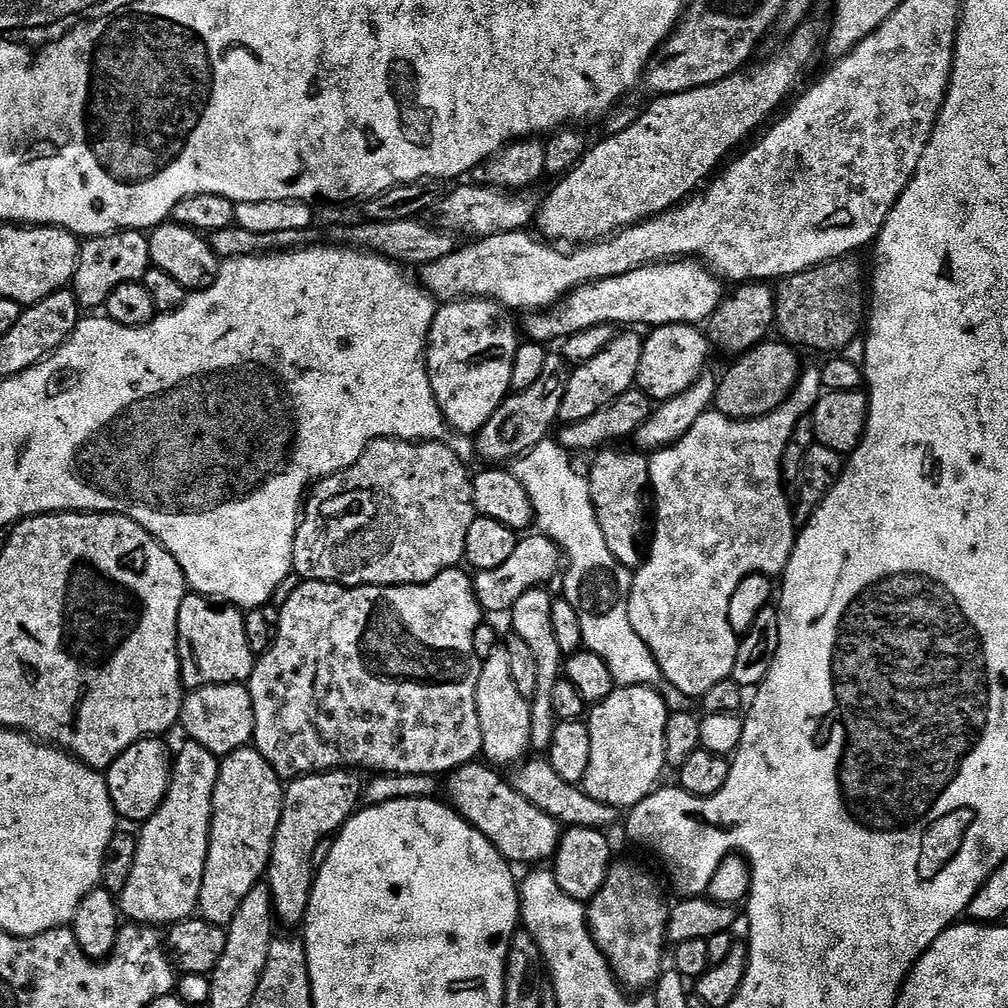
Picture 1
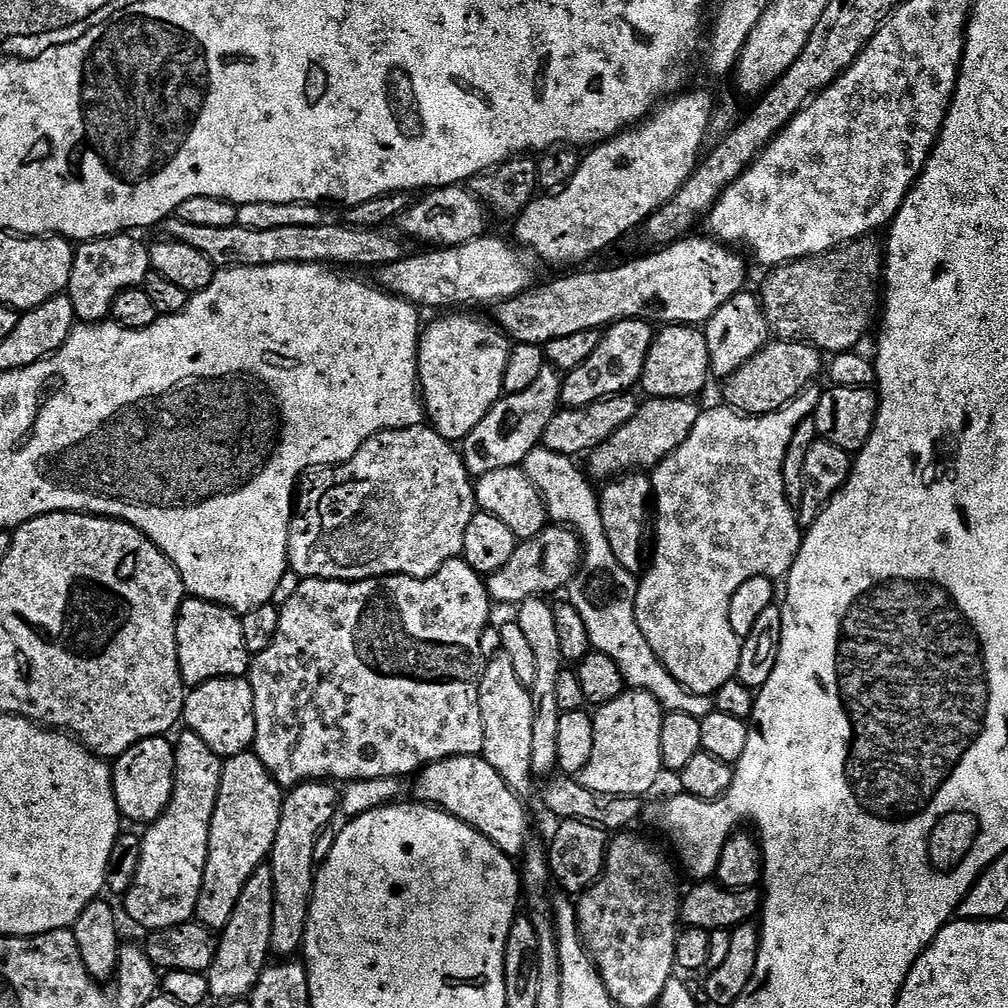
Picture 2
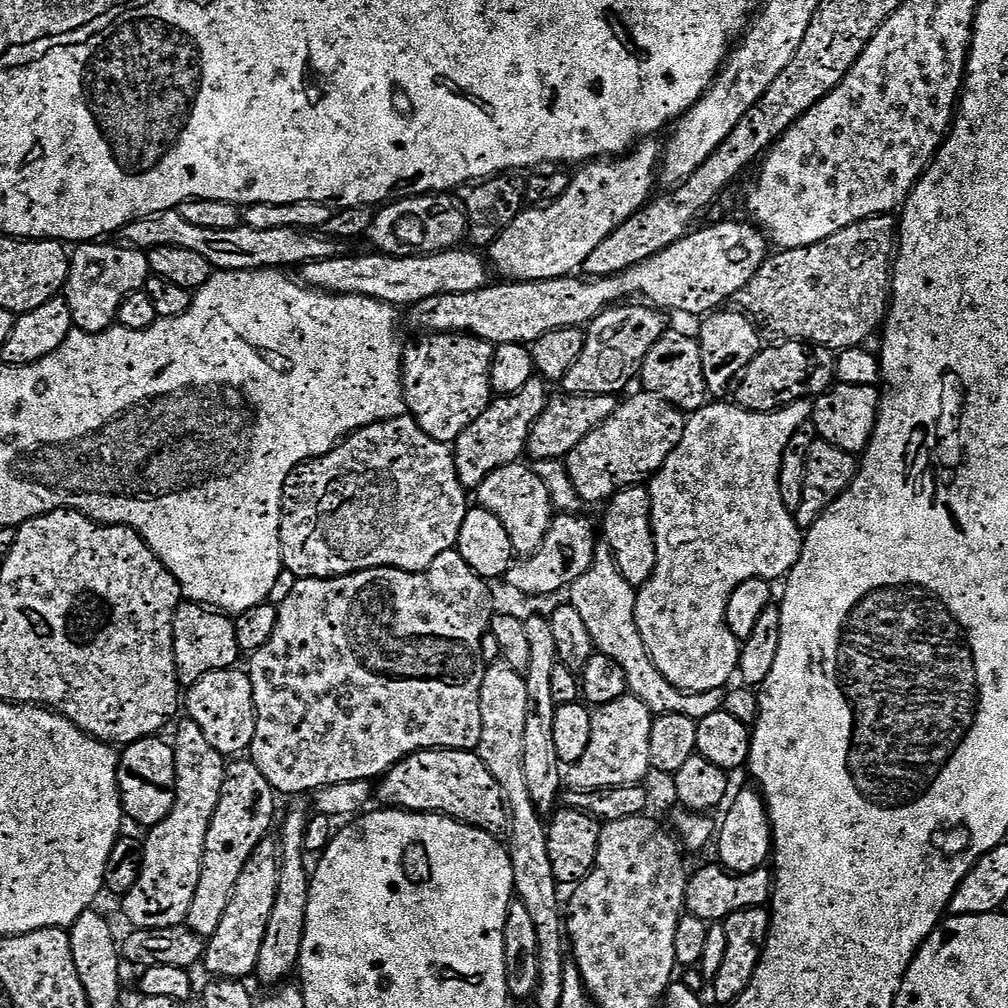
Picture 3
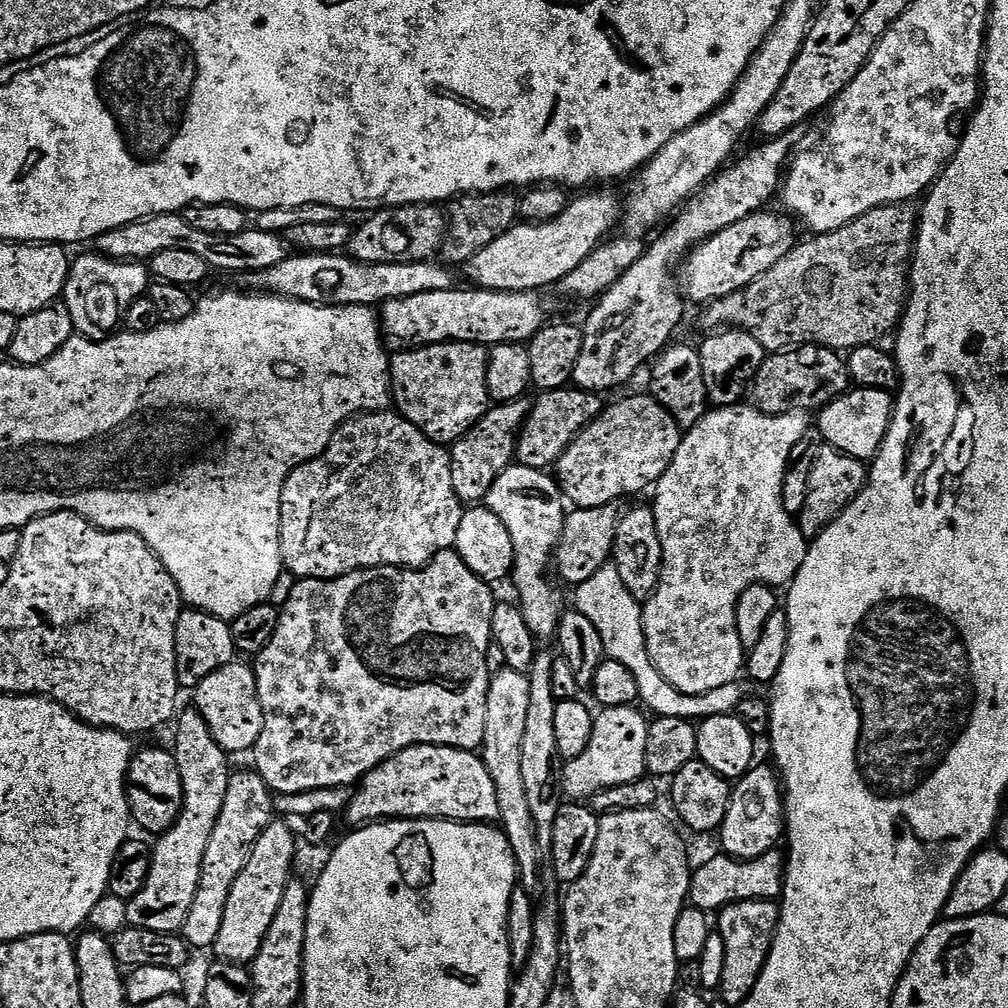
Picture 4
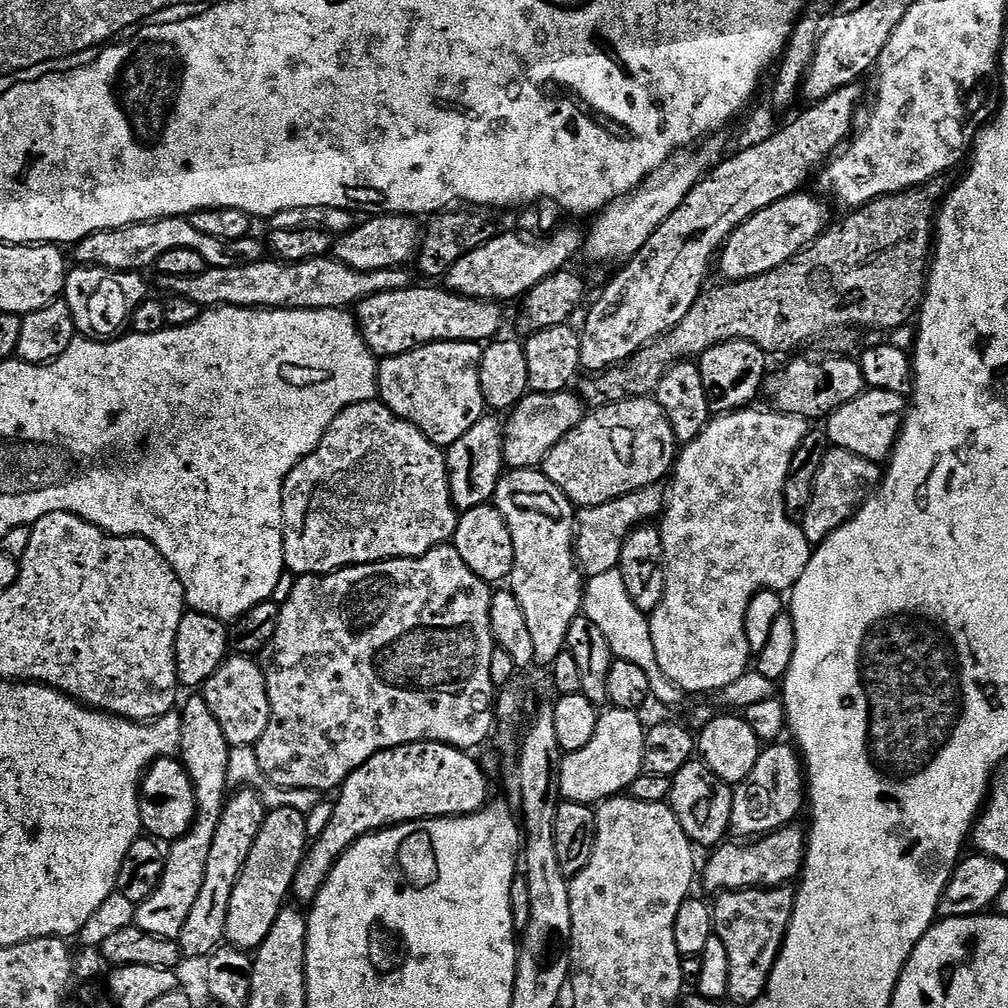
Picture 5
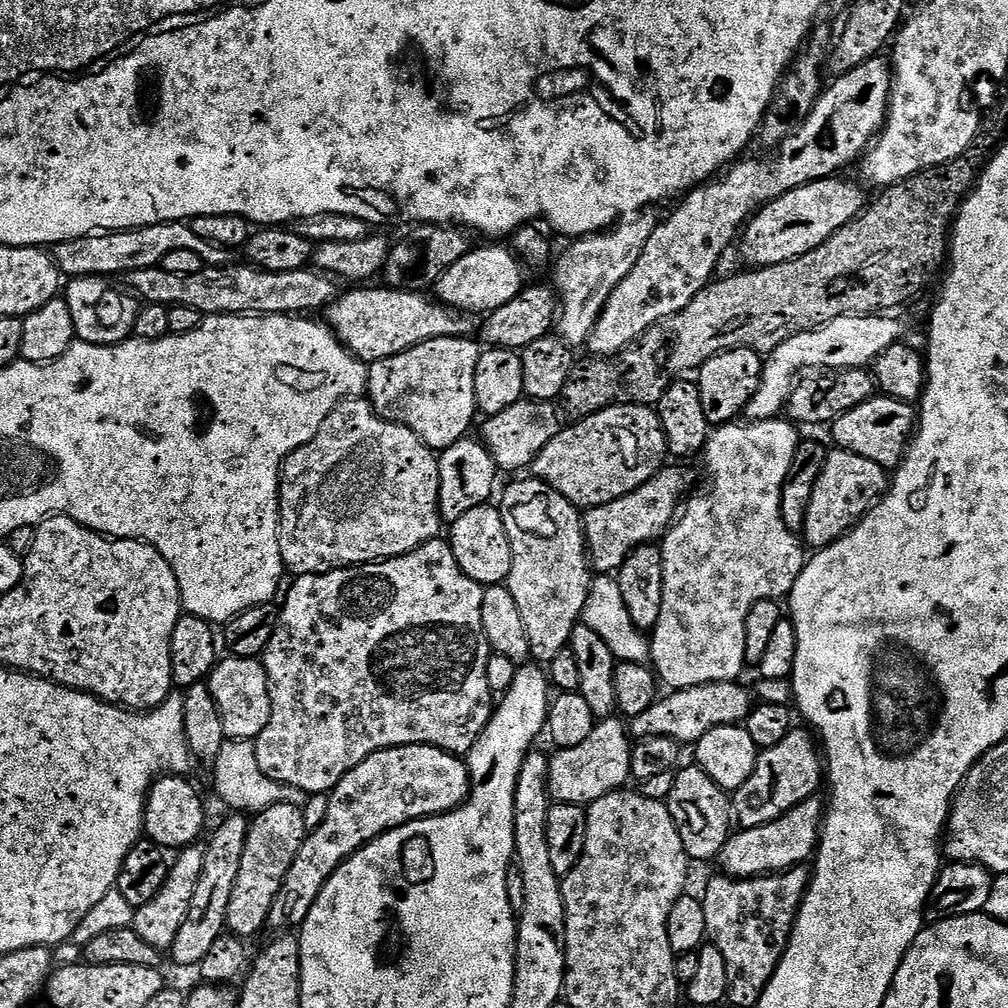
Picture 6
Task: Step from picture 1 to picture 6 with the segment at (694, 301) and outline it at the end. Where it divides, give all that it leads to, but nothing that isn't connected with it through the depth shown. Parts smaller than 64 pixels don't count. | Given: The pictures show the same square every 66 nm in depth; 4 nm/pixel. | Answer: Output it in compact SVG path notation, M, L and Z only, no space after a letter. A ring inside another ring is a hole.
M829 178L798 186L755 213L744 225L738 240L740 256L748 263L745 265L765 268L810 254L810 250L818 250L822 242L855 220L866 207L864 192L858 185L840 179ZM356 286L348 290L352 292L341 291L326 309L326 315L328 315L326 323L332 333L342 341L344 347L351 350L358 359L367 365L382 358L394 358L394 354L402 354L427 340L454 338L455 336L468 338L473 335L472 331L475 328L477 331L478 320L475 315L459 312L457 308L447 308L445 304L441 304L431 295L403 288L372 287L376 286Z

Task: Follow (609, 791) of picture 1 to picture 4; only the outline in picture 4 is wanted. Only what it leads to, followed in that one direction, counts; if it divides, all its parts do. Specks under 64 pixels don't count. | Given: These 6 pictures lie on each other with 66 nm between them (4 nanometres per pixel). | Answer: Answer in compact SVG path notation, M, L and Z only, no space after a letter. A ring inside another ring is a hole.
M639 707L605 708L593 719L590 746L562 768L562 792L569 801L584 802L608 788L634 783L646 772L646 742L650 720Z

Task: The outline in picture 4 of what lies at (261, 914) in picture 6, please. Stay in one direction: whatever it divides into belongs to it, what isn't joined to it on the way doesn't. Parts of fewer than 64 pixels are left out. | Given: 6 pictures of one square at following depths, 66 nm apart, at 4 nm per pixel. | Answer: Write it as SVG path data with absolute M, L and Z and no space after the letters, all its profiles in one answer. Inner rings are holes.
M276 818L266 826L266 830L262 830L258 842L254 842L242 874L238 874L238 878L234 878L234 886L230 886L230 898L226 898L226 914L222 914L222 930L218 930L214 945L214 952L220 955L217 957L221 961L248 966L256 959L258 950L262 950L270 922L274 922L274 914L278 914L278 906L282 906L282 898L293 879L296 836L288 824L291 823Z

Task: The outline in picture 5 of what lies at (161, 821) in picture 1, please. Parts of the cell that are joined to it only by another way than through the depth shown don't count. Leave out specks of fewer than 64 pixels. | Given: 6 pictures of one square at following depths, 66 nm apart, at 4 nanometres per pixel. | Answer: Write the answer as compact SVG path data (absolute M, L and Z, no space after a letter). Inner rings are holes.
M203 695L189 696L192 697L185 702L184 708L182 704L179 709L182 734L178 759L184 765L184 770L194 786L196 821L192 823L186 835L167 849L168 861L158 890L154 890L154 894L150 894L146 902L136 905L135 927L146 930L146 934L160 936L163 940L176 940L186 918L190 918L190 910L202 890L202 878L206 878L206 858L210 858L210 846L214 842L214 834L218 834L218 822L222 818L226 793L230 788L230 745L226 734L222 734L222 726L218 726L218 718L214 718L210 706L206 706Z

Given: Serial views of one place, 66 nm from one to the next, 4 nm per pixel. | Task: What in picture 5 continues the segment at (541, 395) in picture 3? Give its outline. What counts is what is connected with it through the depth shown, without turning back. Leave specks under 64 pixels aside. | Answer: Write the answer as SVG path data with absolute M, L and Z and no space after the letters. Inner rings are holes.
M485 414L458 442L454 442L446 450L448 461L448 481L450 482L450 498L452 504L461 513L471 508L483 508L495 497L500 477L505 471L504 462L504 429L505 425L495 420L492 414Z

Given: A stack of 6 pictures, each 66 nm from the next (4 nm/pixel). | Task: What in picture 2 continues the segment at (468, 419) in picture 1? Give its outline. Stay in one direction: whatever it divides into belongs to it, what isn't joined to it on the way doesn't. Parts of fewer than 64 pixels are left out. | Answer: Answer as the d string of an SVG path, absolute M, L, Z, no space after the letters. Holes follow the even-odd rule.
M444 314L441 320L436 320L432 325L425 327L420 334L420 349L418 350L418 374L420 375L420 394L424 401L424 411L427 419L430 421L431 427L436 429L436 433L442 438L453 442L463 442L470 434L470 430L474 430L474 426L478 426L478 422L482 422L482 418L486 418L486 414L495 404L500 401L501 396L505 395L504 391L504 375L506 374L506 362L510 362L510 354L512 353L510 341L495 323L487 324L484 320L479 320L476 316L448 316L452 314Z

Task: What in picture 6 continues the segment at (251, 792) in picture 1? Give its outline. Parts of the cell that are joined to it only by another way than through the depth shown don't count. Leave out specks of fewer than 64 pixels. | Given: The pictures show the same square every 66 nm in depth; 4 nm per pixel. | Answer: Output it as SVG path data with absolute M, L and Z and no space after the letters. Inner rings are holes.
M228 814L216 828L212 837L209 835L204 849L204 865L202 878L198 878L198 890L194 890L194 902L190 902L190 914L186 914L186 922L182 922L182 930L178 930L178 938L174 938L170 955L176 964L184 968L195 969L210 954L214 942L225 935L228 922L230 894L236 881L236 868L242 866L242 850L244 838L248 835L249 817L244 814Z

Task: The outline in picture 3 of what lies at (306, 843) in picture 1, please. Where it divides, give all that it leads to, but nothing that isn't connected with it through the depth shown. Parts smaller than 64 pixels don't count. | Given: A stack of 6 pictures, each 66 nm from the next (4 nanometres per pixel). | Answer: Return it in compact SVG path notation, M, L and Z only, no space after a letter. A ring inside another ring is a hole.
M292 812L284 820L284 840L282 839L282 859L280 862L280 882L278 898L274 904L274 914L270 916L270 926L266 926L266 942L262 944L262 954L258 960L255 975L264 984L280 986L297 971L302 954L302 938L306 930L306 906L310 902L309 869L304 869L304 832L309 817L300 812Z

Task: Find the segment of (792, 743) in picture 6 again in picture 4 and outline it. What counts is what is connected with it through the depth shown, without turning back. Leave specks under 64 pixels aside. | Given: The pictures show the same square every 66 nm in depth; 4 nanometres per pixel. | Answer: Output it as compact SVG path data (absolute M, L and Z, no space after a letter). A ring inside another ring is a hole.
M754 766L735 781L732 789L732 797L728 800L728 809L726 810L726 818L721 822L718 829L718 837L720 836L720 844L723 855L732 856L735 860L753 860L754 858L762 858L762 854L773 851L777 847L776 844L781 843L782 837L786 832L786 813L784 810L784 792L782 791L782 780L778 775L775 767L760 768Z

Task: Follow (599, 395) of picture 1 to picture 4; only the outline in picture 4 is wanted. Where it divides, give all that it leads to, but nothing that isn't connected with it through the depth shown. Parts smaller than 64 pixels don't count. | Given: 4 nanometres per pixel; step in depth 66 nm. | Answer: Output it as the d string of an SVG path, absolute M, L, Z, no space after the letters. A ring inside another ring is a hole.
M789 134L760 142L764 144L758 145L753 152L746 153L740 161L737 159L729 163L675 213L674 219L667 225L669 228L653 244L649 243L645 247L642 258L638 258L638 262L634 262L634 266L630 266L630 270L626 270L626 274L622 274L622 278L618 278L618 282L614 282L614 286L610 286L610 290L591 305L592 313L589 314L588 321L583 321L582 324L582 354L578 358L578 366L574 366L572 375L572 384L575 387L586 392L607 393L607 388L616 388L619 384L626 383L644 363L647 365L668 347L675 337L672 335L684 316L684 304L686 305L685 297L678 291L678 269L687 261L692 249L706 242L714 234L726 230L726 226L734 226L734 222L742 222L742 218L746 218L752 212L761 211L765 206L771 205L768 203L775 192L777 195L781 191L790 157L797 147L794 137L795 135Z

